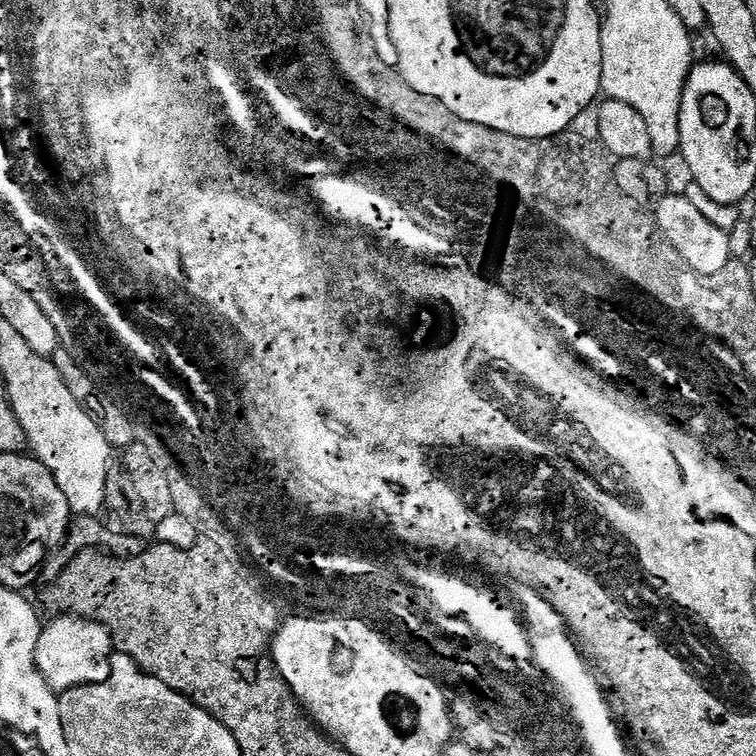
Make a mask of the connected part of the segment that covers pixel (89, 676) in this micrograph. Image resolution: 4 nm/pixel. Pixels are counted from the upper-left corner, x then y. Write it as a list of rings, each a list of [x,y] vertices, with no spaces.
[[[69,614],[49,619],[40,629],[36,665],[42,678],[46,678],[52,691],[57,694],[77,688],[80,684],[106,682],[112,675],[113,659],[112,633],[96,620]]]

